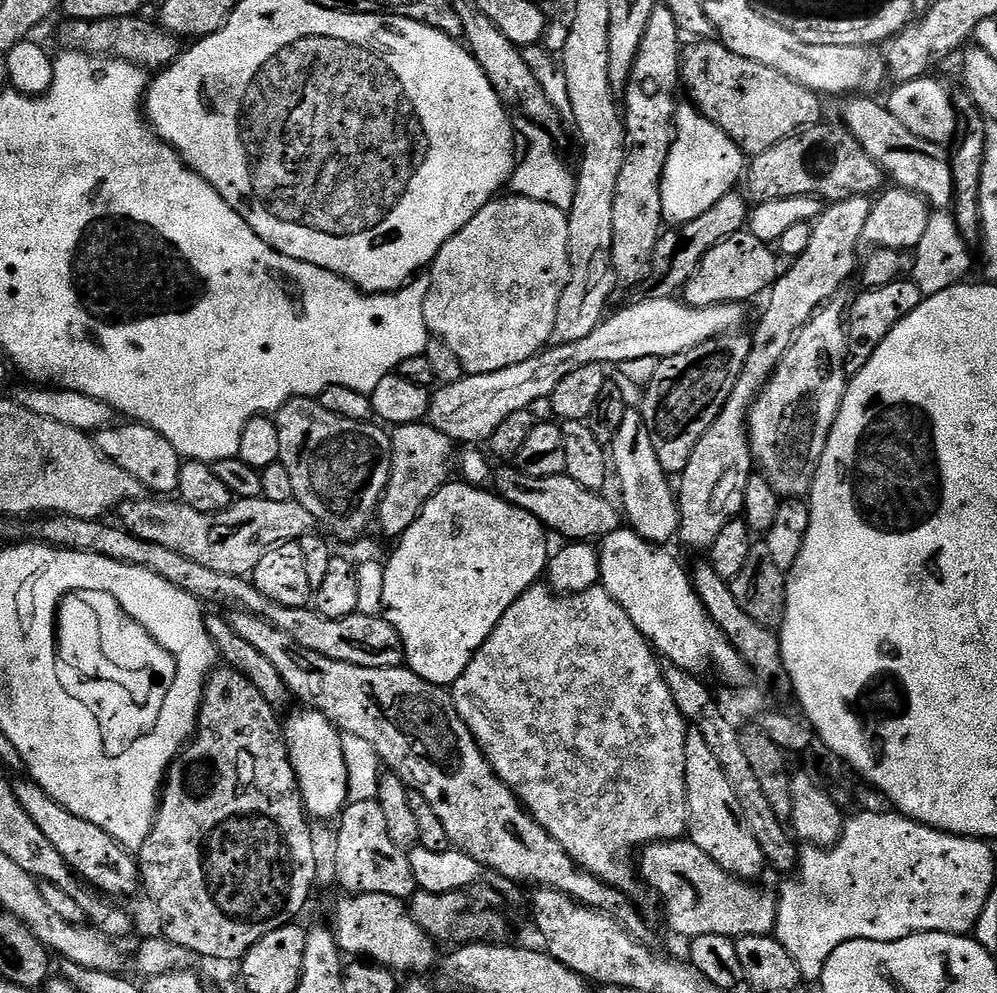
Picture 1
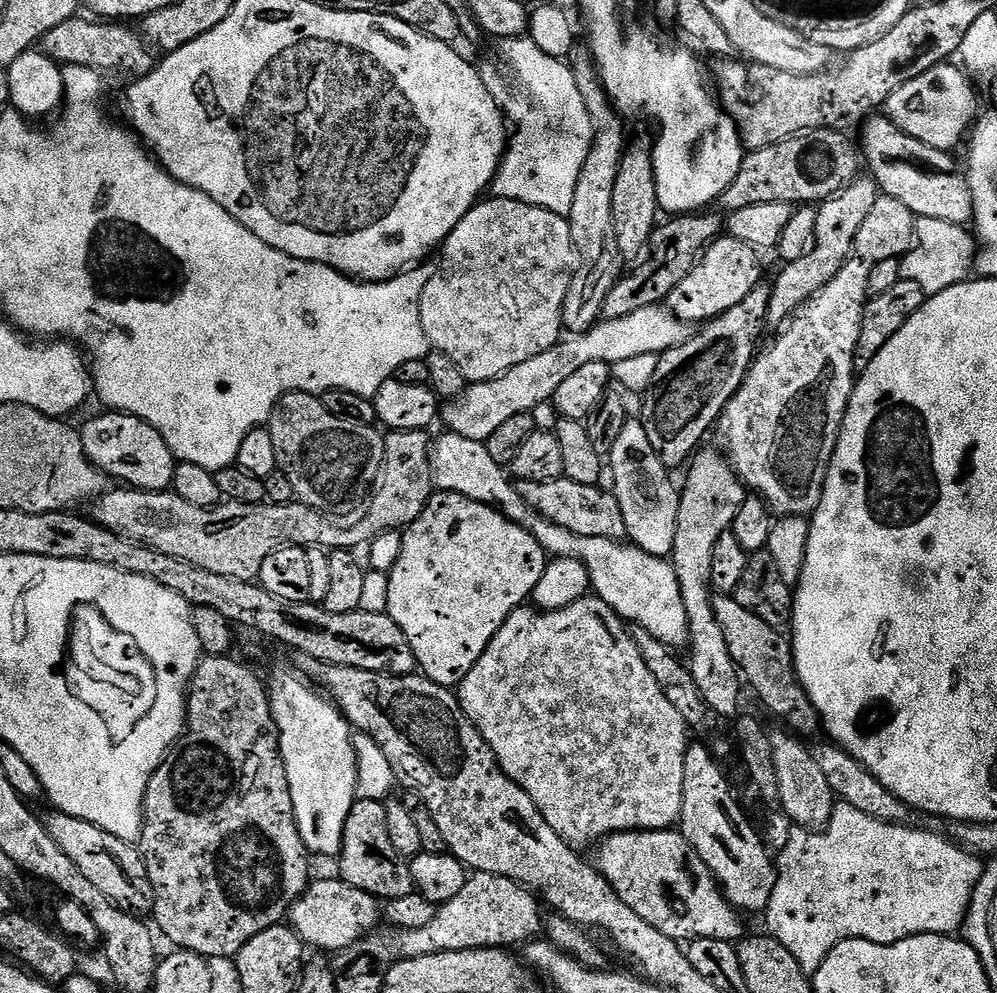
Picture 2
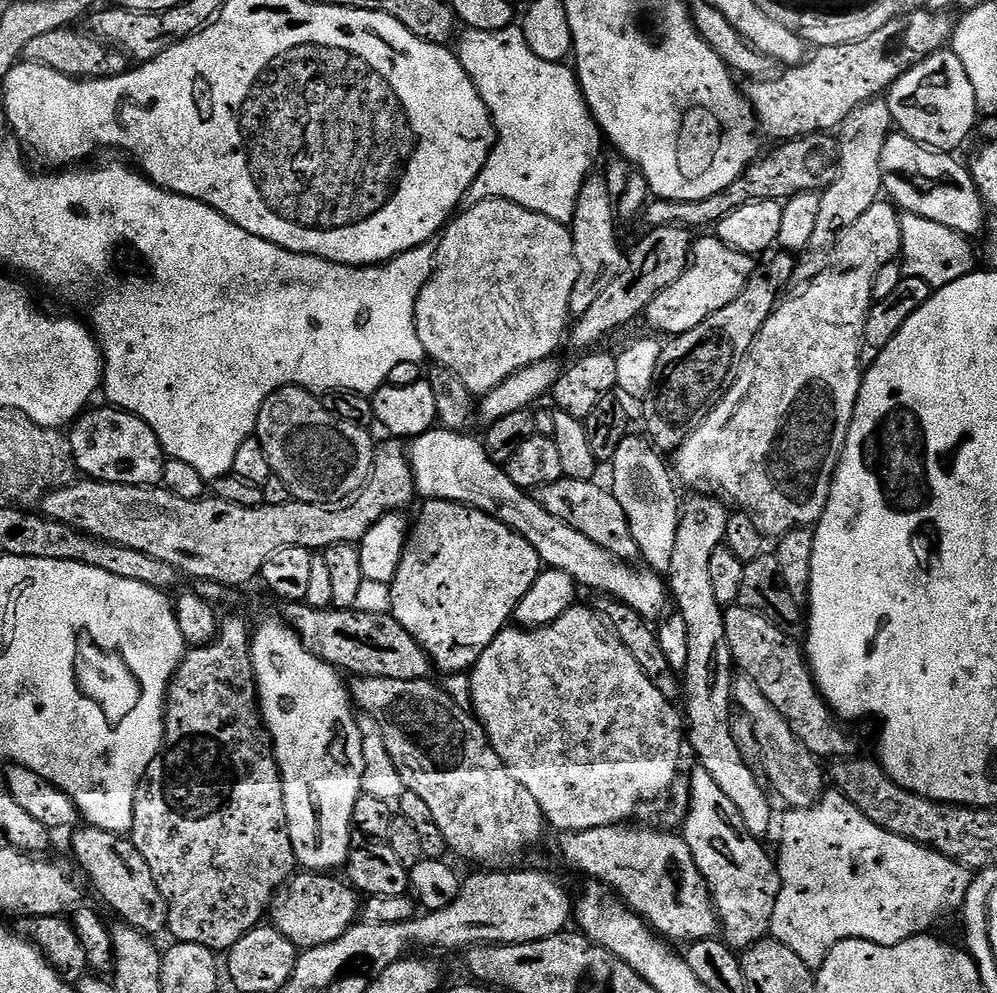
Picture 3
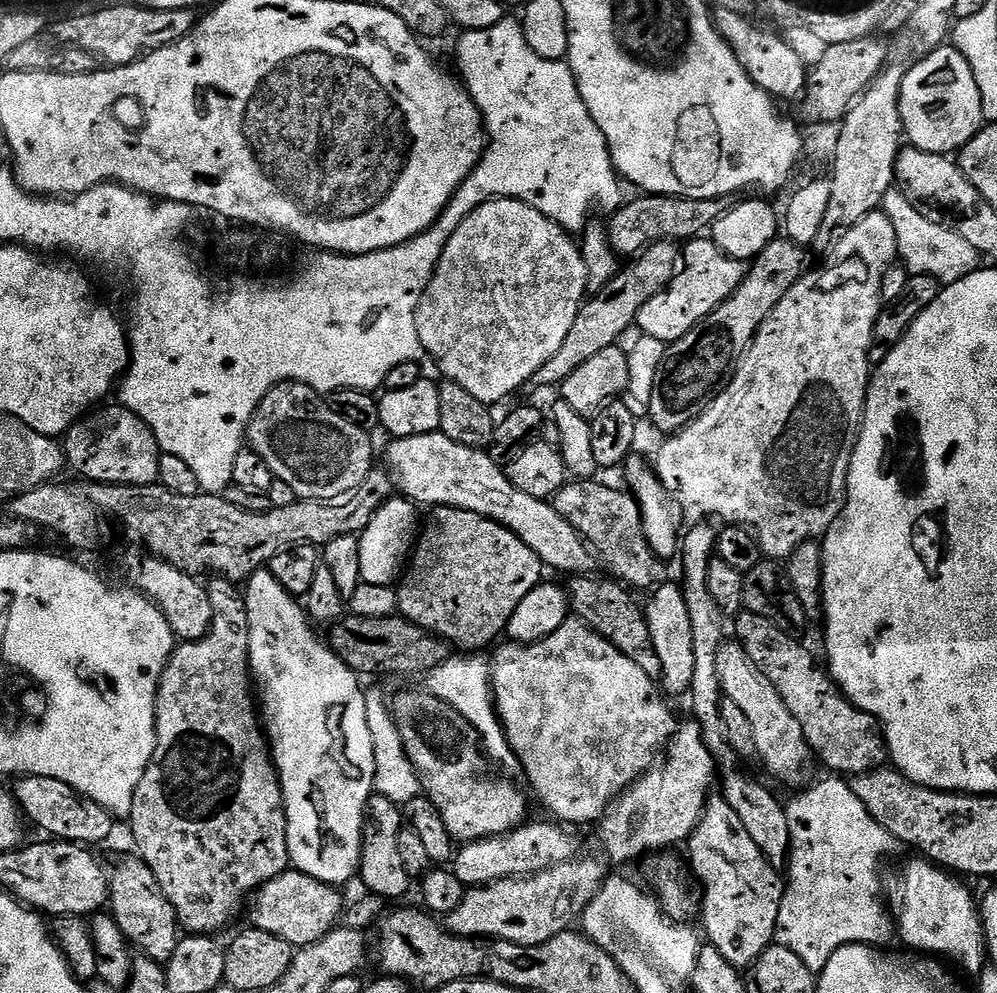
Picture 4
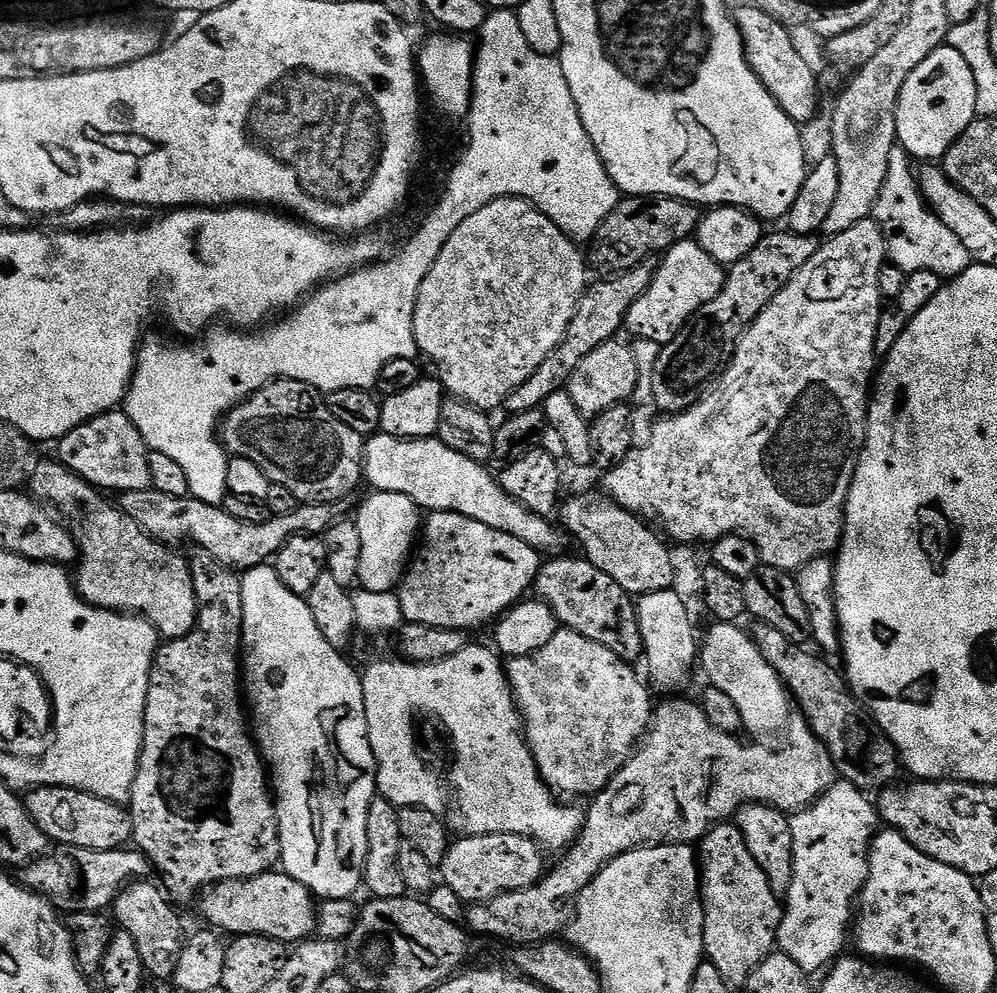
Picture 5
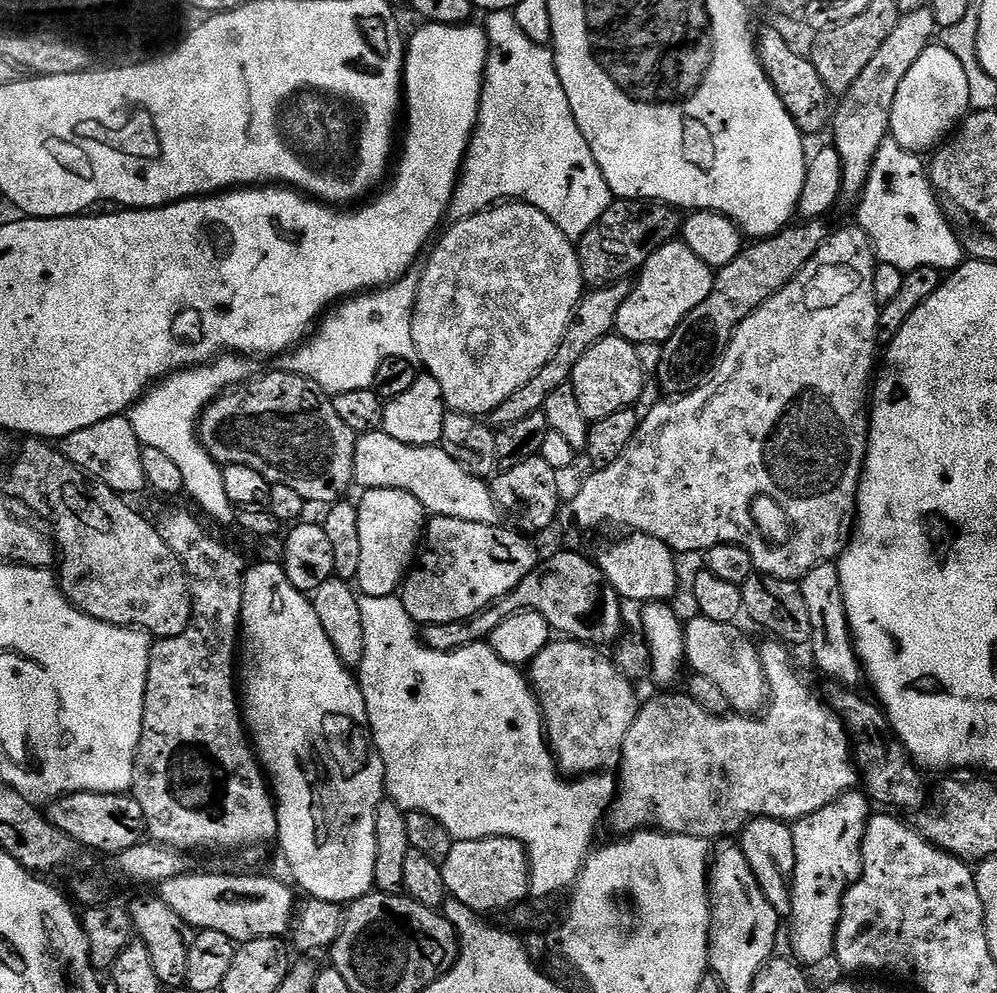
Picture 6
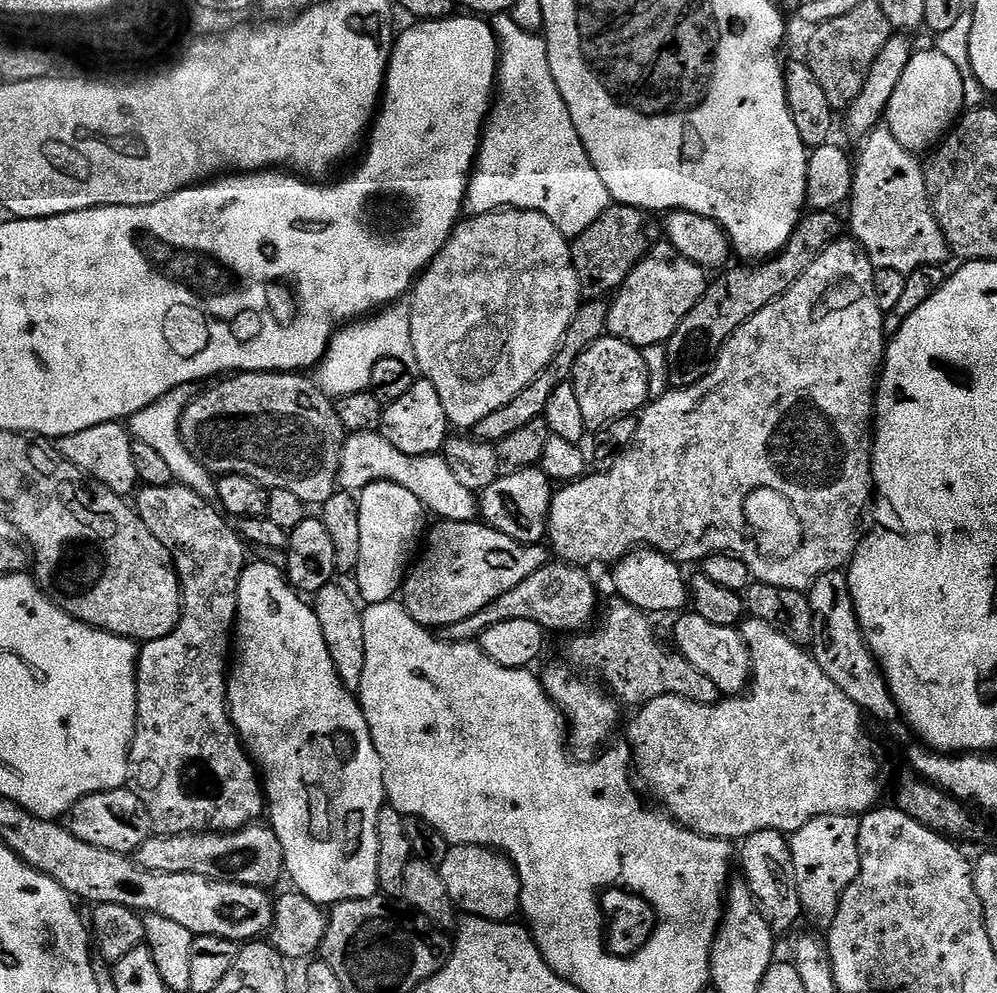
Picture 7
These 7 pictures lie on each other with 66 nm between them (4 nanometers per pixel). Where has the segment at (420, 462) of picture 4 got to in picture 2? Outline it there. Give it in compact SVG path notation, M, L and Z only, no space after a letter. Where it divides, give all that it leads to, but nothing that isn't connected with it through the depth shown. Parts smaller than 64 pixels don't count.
M448 432L430 448L432 483L441 492L457 492L483 504L493 505L537 540L549 557L578 558L586 566L592 579L591 591L606 602L621 620L636 628L644 628L654 638L673 650L683 649L688 642L688 618L682 602L682 590L671 563L663 556L655 556L637 548L631 542L611 540L605 536L583 536L558 526L536 512L518 494L509 473L494 458L490 458L487 443Z

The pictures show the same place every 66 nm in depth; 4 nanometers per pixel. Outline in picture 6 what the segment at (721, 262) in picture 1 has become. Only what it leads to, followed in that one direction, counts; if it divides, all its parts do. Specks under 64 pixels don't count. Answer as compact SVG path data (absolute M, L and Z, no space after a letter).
M683 239L671 240L666 246L654 250L654 254L650 254L648 261L640 267L630 294L616 315L615 335L635 345L662 346L674 334L674 330L678 330L680 323L695 308L702 306L706 298L710 298L715 284L714 269L702 262L702 258L698 258L698 254L694 254Z

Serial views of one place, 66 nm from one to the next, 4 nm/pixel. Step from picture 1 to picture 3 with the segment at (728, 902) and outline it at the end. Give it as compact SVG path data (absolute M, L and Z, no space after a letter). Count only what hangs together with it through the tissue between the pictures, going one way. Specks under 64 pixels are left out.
M611 824L594 830L559 833L560 852L566 863L580 872L589 872L593 881L603 882L615 890L620 899L641 919L647 921L652 931L665 941L713 939L718 932L718 917L716 906L712 902L712 892L708 889L706 878L698 870L683 835L676 833L675 836L672 832L651 832L648 828L628 827L632 826Z

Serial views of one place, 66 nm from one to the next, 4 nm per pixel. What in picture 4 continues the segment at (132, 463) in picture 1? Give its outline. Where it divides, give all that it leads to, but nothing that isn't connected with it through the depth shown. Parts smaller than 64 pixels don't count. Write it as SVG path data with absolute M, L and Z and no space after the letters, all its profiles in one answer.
M119 402L104 407L97 407L91 414L77 420L64 433L62 447L67 467L80 475L77 477L93 484L145 488L147 484L157 483L162 453L150 426Z

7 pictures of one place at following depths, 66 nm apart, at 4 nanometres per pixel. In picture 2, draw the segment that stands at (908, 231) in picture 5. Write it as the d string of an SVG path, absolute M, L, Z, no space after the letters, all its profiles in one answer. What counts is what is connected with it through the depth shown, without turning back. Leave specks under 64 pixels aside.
M922 216L916 222L916 243L900 260L900 279L918 282L925 297L929 297L964 283L973 275L975 266L976 237L965 225Z

